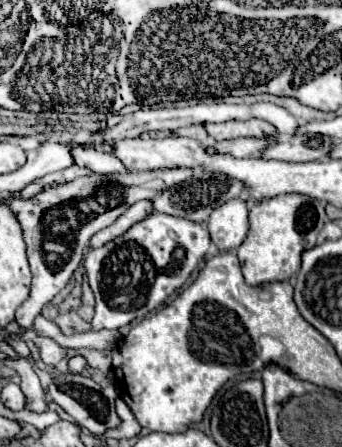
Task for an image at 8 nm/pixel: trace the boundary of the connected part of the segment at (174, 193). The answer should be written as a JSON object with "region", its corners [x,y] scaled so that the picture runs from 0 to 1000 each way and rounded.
{"region":[[[576,383],[576,391],[535,405],[529,414],[471,427],[459,441],[447,441],[447,454],[453,454],[453,472],[465,472],[465,477],[535,485],[564,499],[605,499],[605,490],[629,463],[652,459],[658,450],[670,450],[681,441],[699,441],[705,432],[711,432],[711,409],[699,409],[693,400],[675,400],[675,396],[640,391],[640,387],[611,387],[611,383]]]}

